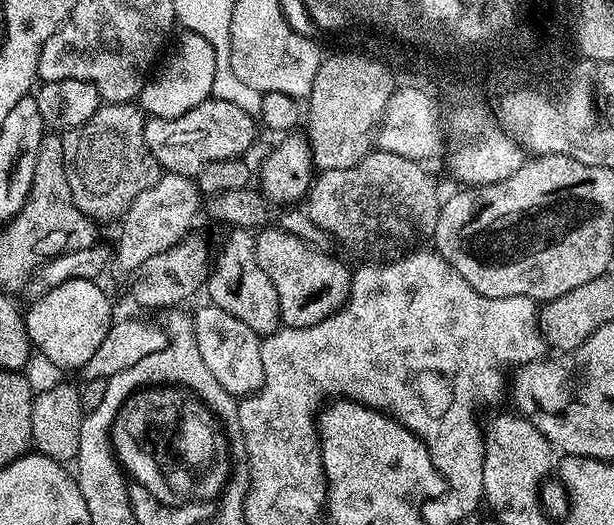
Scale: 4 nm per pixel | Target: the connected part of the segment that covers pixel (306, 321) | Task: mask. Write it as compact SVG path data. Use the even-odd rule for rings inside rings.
M269 226L256 235L258 264L274 283L278 293L280 321L283 327L301 328L317 325L343 307L352 289L352 270L323 249L305 243L289 232Z

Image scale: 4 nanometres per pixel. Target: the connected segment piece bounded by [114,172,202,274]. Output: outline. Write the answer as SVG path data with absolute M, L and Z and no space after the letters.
M172 172L161 175L160 180L150 186L150 190L142 190L142 194L134 198L134 202L124 213L120 241L114 244L115 267L120 267L122 271L128 272L127 274L135 273L136 269L144 265L146 258L187 237L193 231L192 223L199 212L202 212L202 193L193 177Z

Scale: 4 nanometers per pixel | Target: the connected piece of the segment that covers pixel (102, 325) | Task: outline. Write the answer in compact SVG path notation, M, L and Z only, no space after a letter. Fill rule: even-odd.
M67 280L54 286L46 294L35 297L31 301L32 305L29 306L28 312L26 308L23 318L28 337L35 351L41 352L50 363L57 364L60 368L80 370L86 362L90 362L94 350L102 346L102 338L106 338L110 326L114 323L114 315L112 316L112 304L108 301L107 294L98 285L96 280Z

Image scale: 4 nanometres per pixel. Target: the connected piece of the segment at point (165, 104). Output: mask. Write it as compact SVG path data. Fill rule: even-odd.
M185 31L176 53L168 60L164 73L157 80L149 79L140 89L138 104L149 117L174 119L194 110L199 103L212 96L215 68L218 65L213 41L200 37L196 32Z

